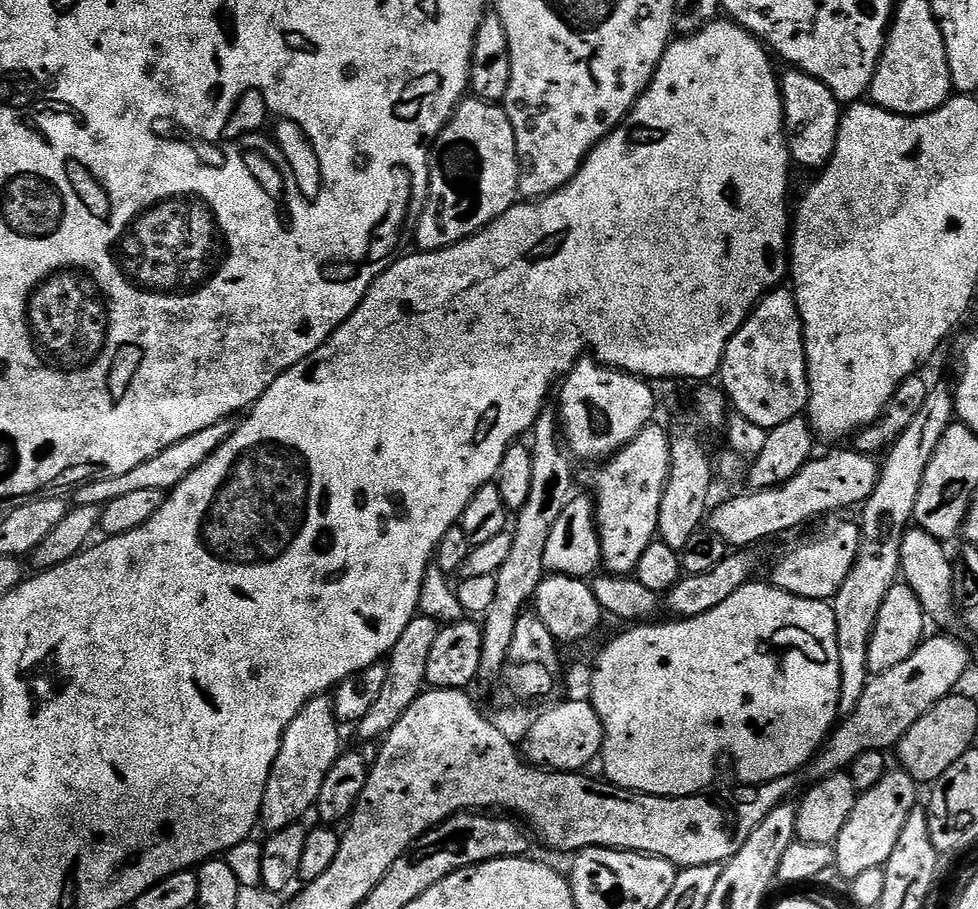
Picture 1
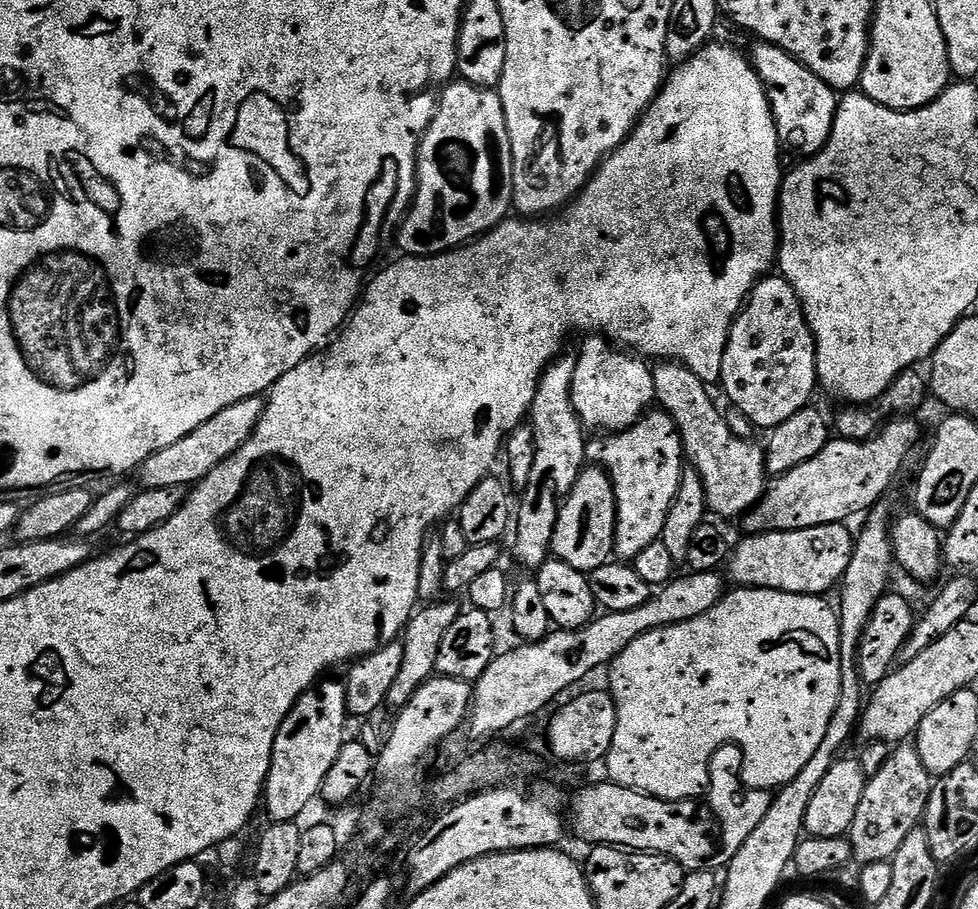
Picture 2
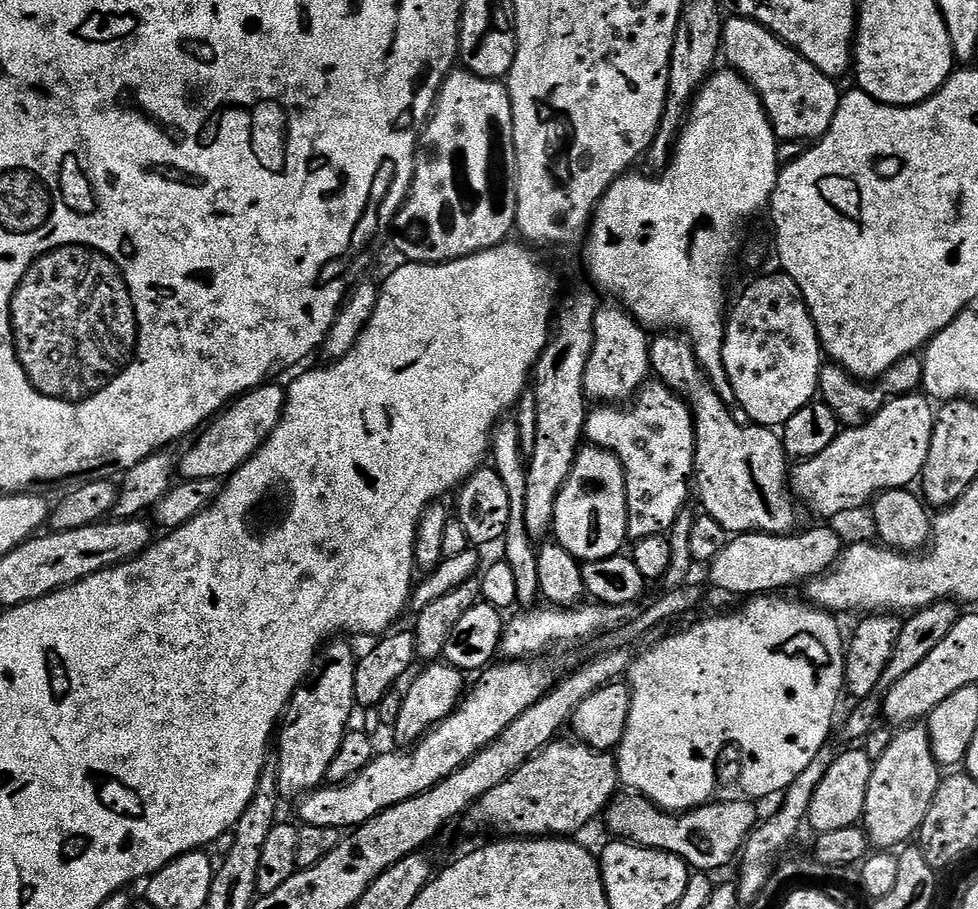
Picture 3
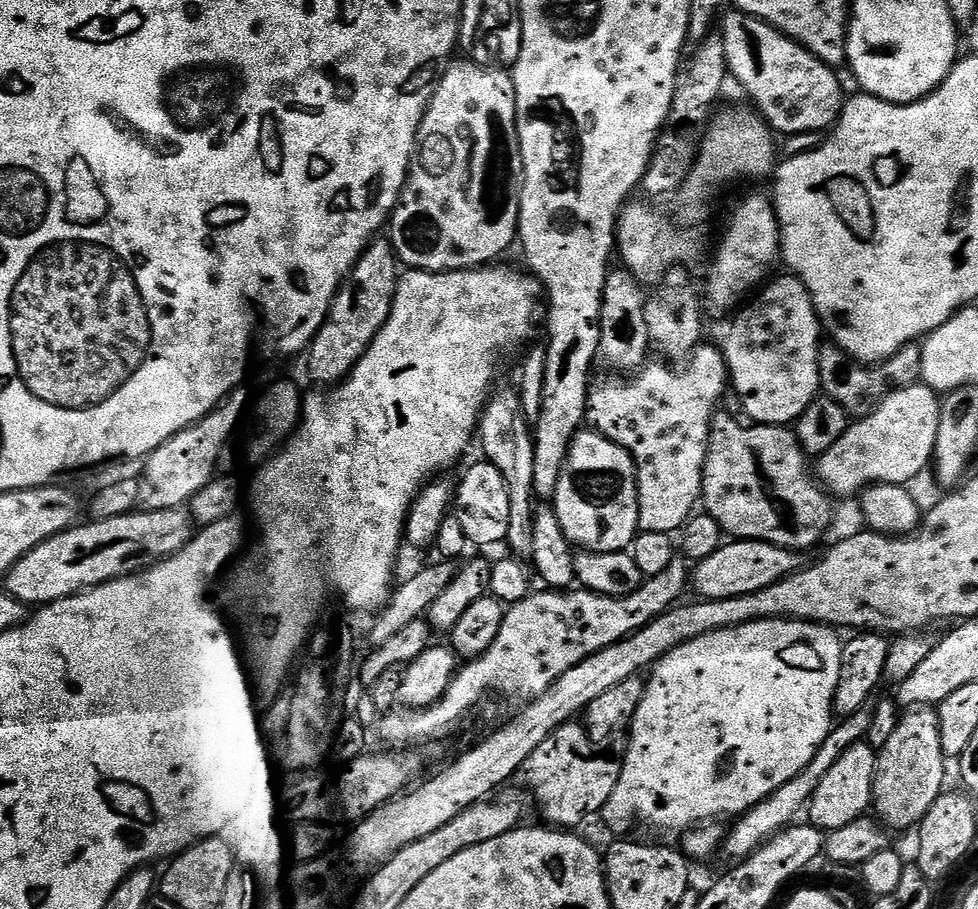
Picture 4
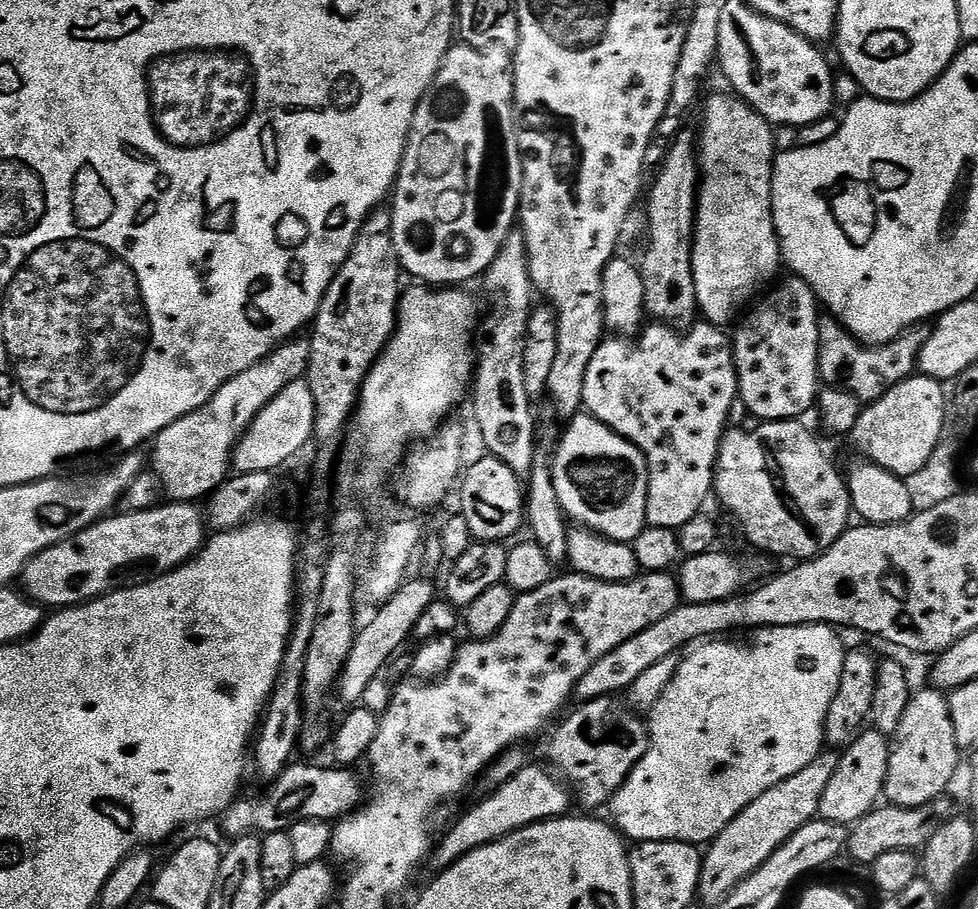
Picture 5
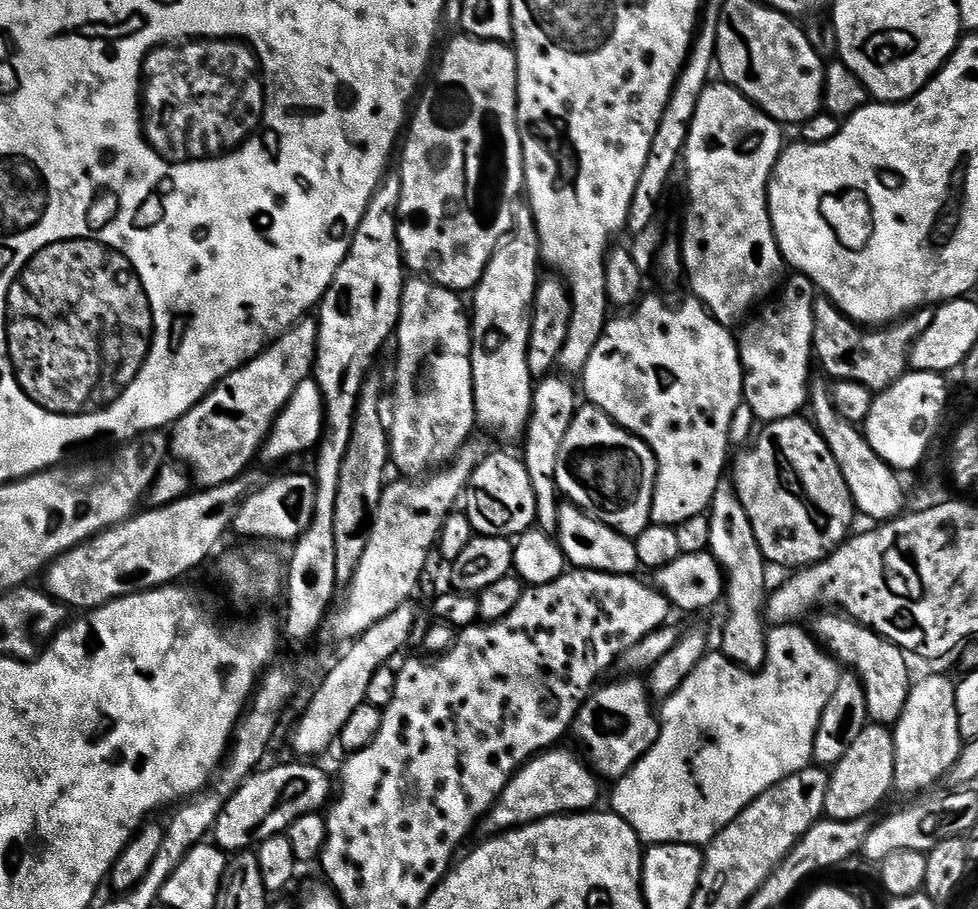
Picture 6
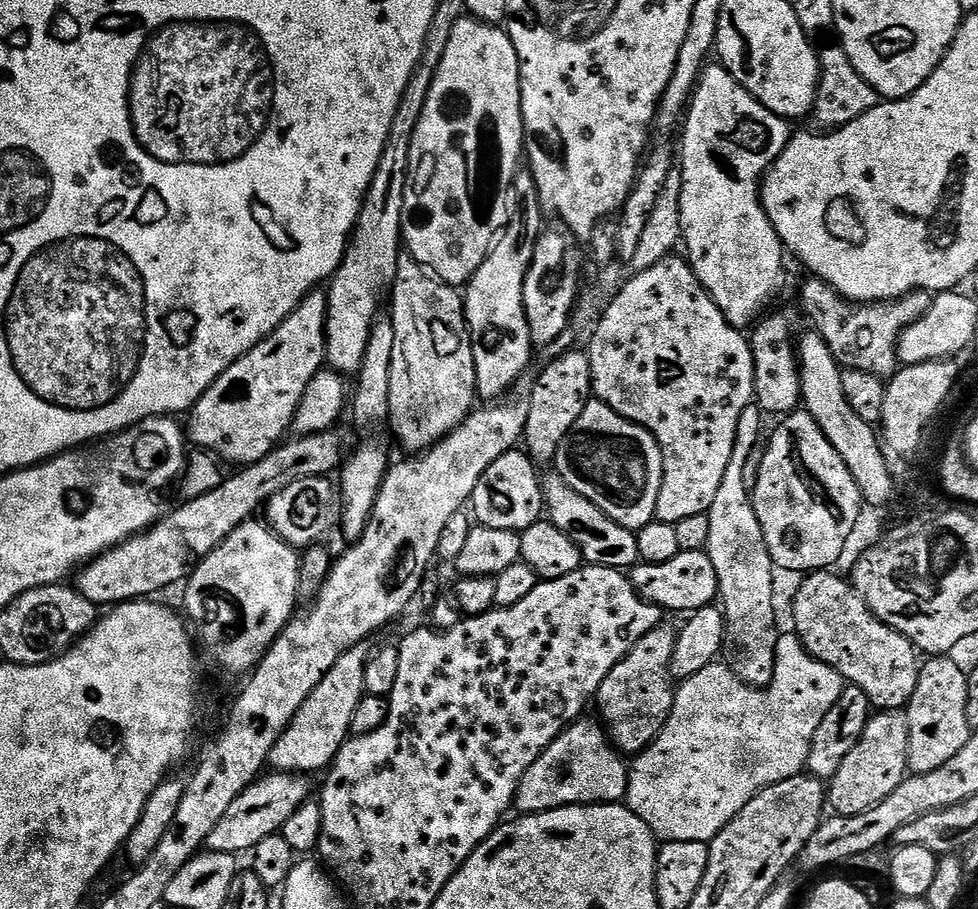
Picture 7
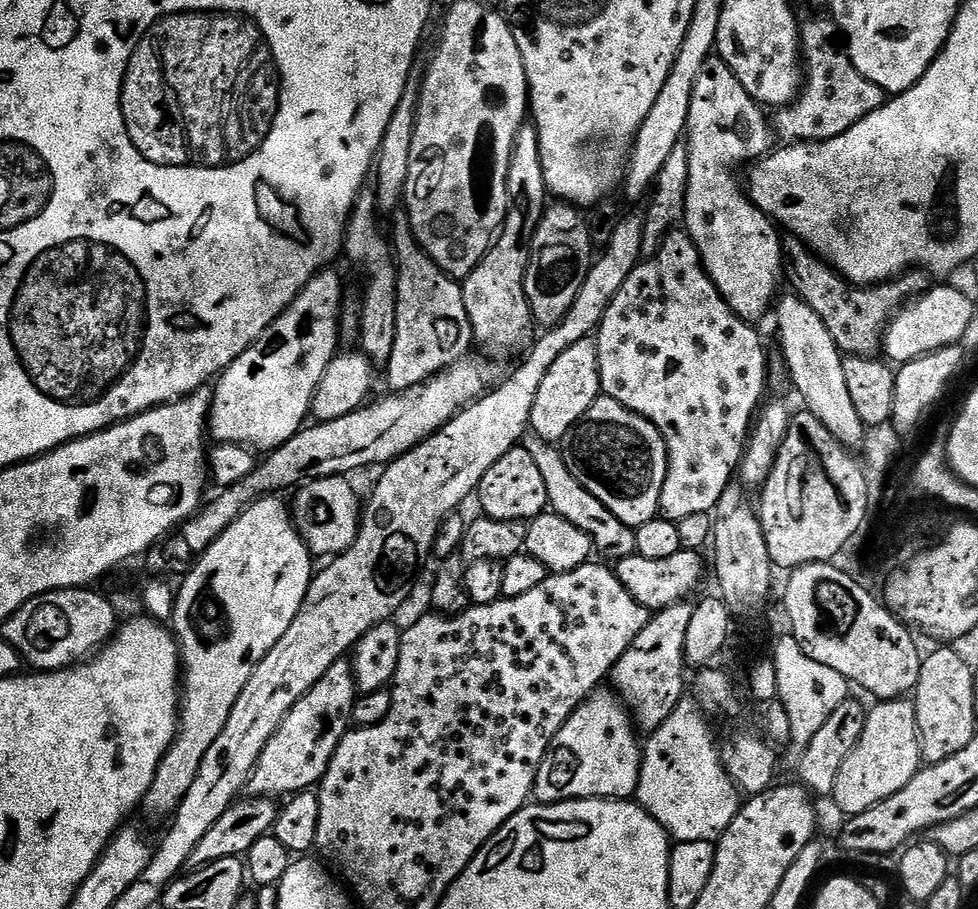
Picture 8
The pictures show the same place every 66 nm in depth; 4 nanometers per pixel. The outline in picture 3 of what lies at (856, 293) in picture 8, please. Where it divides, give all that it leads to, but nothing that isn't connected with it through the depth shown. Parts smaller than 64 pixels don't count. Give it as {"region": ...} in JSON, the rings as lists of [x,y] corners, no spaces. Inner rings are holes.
{"region":[[[913,354],[902,358],[875,382],[857,382],[850,373],[835,362],[828,362],[820,369],[820,391],[823,403],[828,404],[844,428],[857,428],[870,422],[883,408],[900,396],[911,396],[924,383],[924,361]]]}

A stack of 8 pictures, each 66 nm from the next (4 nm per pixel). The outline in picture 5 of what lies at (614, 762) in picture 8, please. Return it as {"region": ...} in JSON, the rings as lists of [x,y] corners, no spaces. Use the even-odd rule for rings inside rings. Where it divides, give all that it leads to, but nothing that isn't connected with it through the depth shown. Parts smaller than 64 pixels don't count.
{"region":[[[525,766],[515,772],[505,784],[492,790],[485,800],[478,801],[441,840],[439,837],[438,843],[433,847],[430,864],[433,864],[436,870],[446,869],[466,854],[500,840],[503,836],[509,836],[510,833],[531,824],[539,824],[541,820],[551,820],[565,815],[569,811],[569,789],[547,767],[545,768]]]}

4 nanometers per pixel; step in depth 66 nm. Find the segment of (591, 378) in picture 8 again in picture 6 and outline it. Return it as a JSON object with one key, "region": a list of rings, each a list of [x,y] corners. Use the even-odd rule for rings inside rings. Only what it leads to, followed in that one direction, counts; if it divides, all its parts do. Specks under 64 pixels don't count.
{"region":[[[553,374],[543,377],[532,390],[532,413],[528,419],[528,429],[522,441],[522,459],[530,474],[530,486],[534,486],[534,502],[536,503],[536,524],[539,531],[556,534],[559,530],[558,514],[562,497],[556,485],[558,470],[558,450],[562,450],[562,442],[566,438],[566,430],[570,430],[570,422],[576,416],[578,388],[571,384],[564,374]]]}

